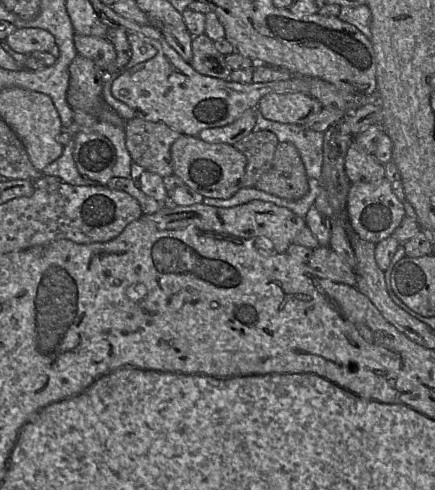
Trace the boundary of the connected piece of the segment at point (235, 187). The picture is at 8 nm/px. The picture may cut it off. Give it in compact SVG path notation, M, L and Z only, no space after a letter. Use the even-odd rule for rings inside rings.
M181 135L171 146L171 160L173 174L203 197L228 199L243 187L247 159L233 145L207 143L198 136Z

